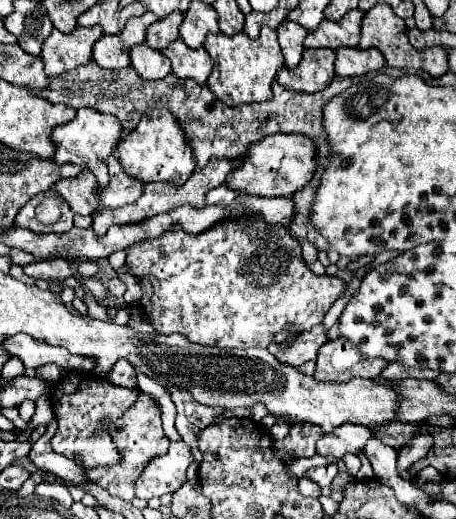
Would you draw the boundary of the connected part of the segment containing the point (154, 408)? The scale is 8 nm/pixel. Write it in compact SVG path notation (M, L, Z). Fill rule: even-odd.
M139 393L135 405L131 409L127 409L127 413L111 423L107 423L107 431L111 435L111 439L115 441L117 451L123 457L123 463L111 465L111 467L95 467L95 469L85 469L85 477L87 481L97 483L99 487L107 489L111 495L121 497L125 501L131 501L135 497L135 481L139 479L139 475L143 473L143 467L159 455L165 455L169 449L169 439L163 433L161 427L161 407L159 401L153 399L147 393Z

